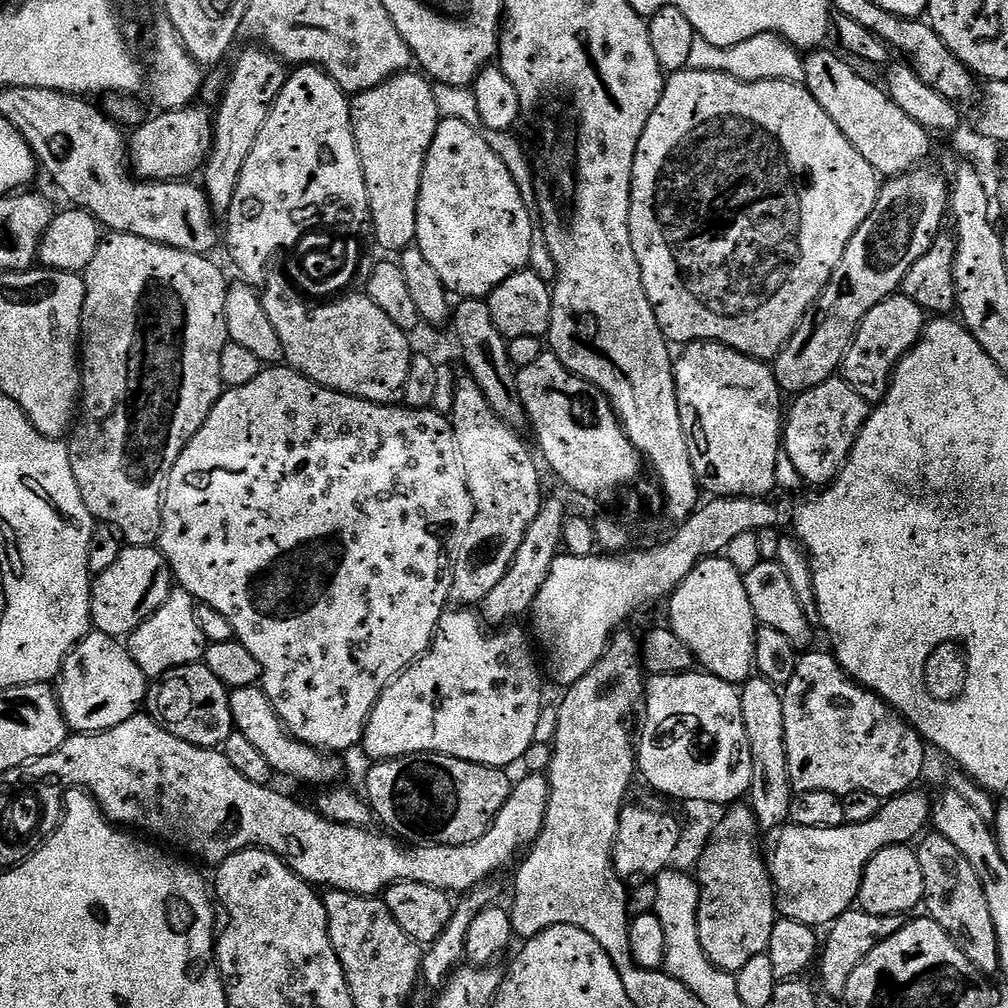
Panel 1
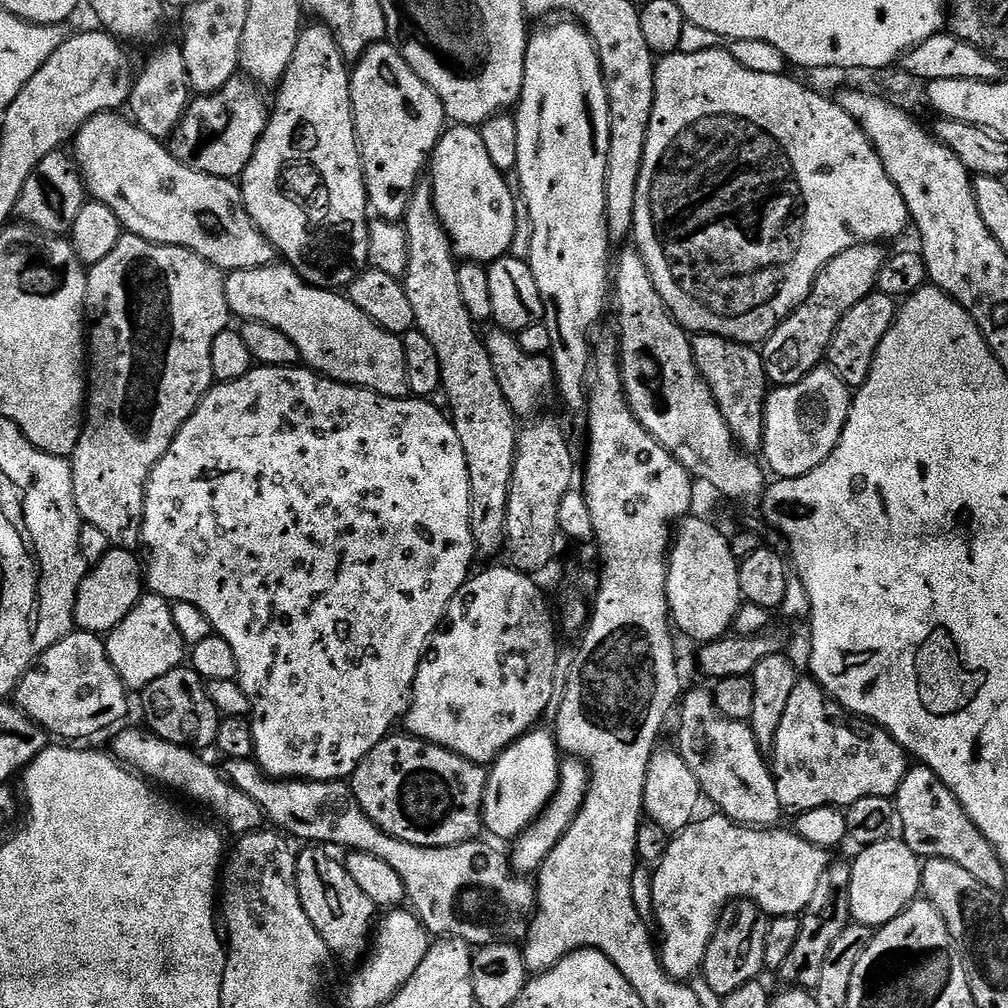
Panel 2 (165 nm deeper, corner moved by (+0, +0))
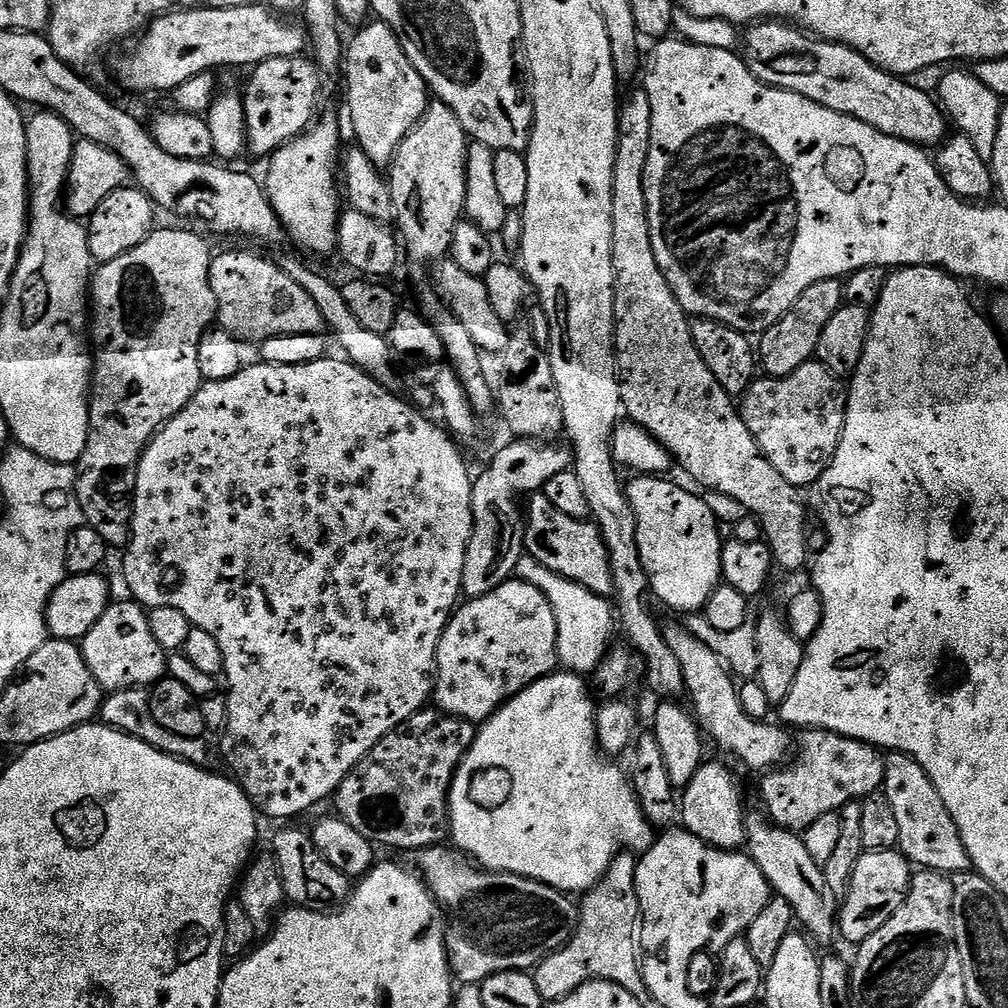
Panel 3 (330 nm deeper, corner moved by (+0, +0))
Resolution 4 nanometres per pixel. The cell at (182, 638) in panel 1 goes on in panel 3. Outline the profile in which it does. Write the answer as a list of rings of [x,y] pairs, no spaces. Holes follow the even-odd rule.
[[[125,598],[121,604],[109,603],[102,618],[98,618],[98,622],[94,622],[94,626],[90,626],[83,640],[79,641],[79,646],[80,653],[86,658],[86,666],[90,666],[90,674],[94,674],[94,678],[100,683],[105,693],[120,692],[124,688],[147,689],[165,679],[168,670],[168,656],[164,648],[158,646],[154,633],[150,631],[148,612],[128,598]]]

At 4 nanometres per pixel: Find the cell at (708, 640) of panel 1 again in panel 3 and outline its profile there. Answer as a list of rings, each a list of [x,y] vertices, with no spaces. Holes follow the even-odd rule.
[[[640,474],[635,478],[636,480],[627,481],[626,491],[628,494],[628,501],[630,506],[634,510],[634,518],[636,519],[636,537],[638,538],[638,550],[640,551],[640,561],[642,566],[648,572],[648,586],[653,597],[656,596],[665,604],[668,608],[673,608],[676,612],[682,612],[681,614],[699,613],[706,606],[706,602],[710,598],[710,594],[714,594],[714,590],[720,583],[722,583],[722,577],[720,574],[720,550],[722,547],[722,539],[720,540],[720,531],[722,531],[721,525],[717,523],[714,514],[710,512],[710,507],[707,506],[707,502],[703,495],[695,496],[692,492],[687,492],[684,488],[679,488],[676,484],[671,484],[668,478],[657,478],[652,474]]]

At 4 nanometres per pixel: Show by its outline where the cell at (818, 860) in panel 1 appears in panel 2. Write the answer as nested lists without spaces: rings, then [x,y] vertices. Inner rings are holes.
[[[723,814],[715,815],[708,816],[705,820],[703,818],[697,819],[695,822],[689,824],[687,828],[683,828],[680,832],[675,833],[669,839],[668,848],[664,852],[663,858],[660,859],[660,863],[655,865],[652,873],[654,925],[656,924],[657,930],[660,931],[660,942],[658,938],[660,964],[667,970],[672,979],[681,982],[691,981],[703,969],[704,954],[708,949],[708,942],[712,937],[712,931],[716,929],[716,921],[720,919],[720,911],[729,902],[733,900],[753,900],[760,907],[765,917],[768,918],[799,917],[815,901],[820,890],[820,883],[824,880],[825,874],[828,873],[828,865],[830,863],[829,853],[818,846],[810,846],[810,842],[806,842],[801,836],[797,836],[795,831],[776,832],[780,830],[754,828],[746,824],[736,824]]]

